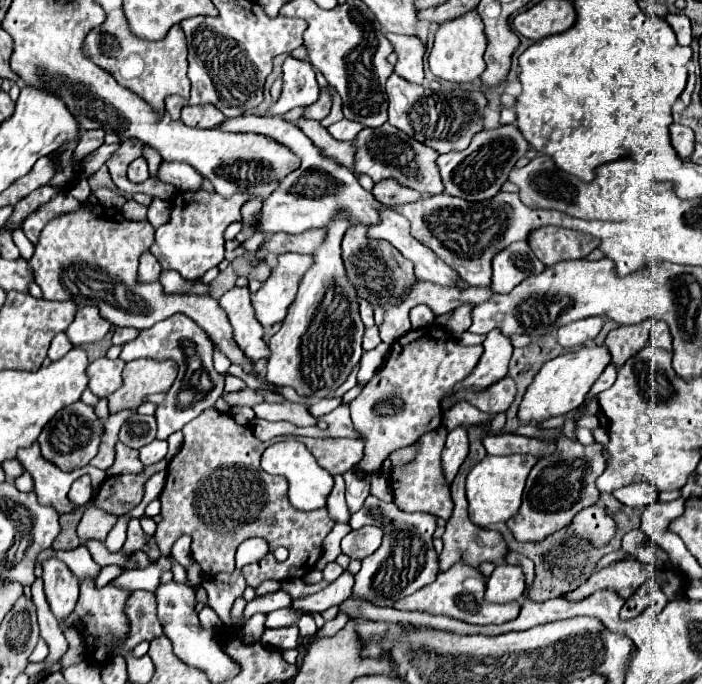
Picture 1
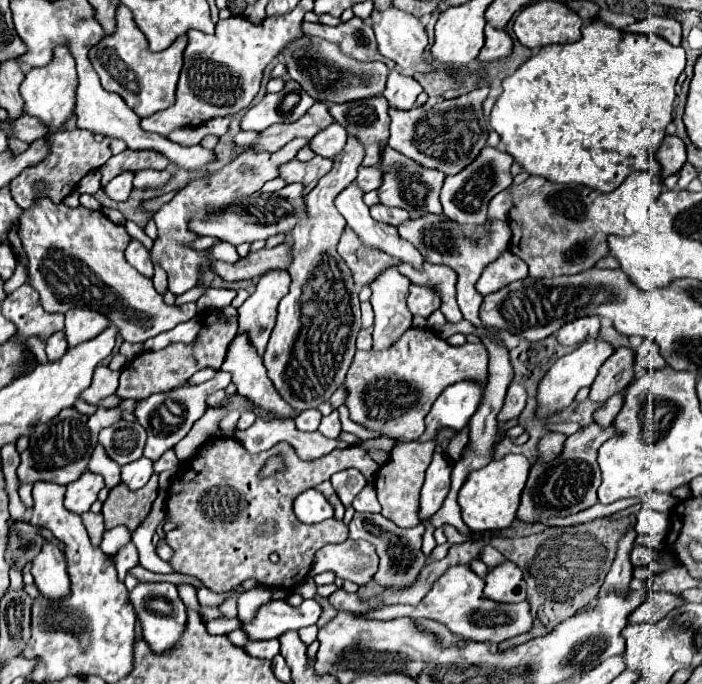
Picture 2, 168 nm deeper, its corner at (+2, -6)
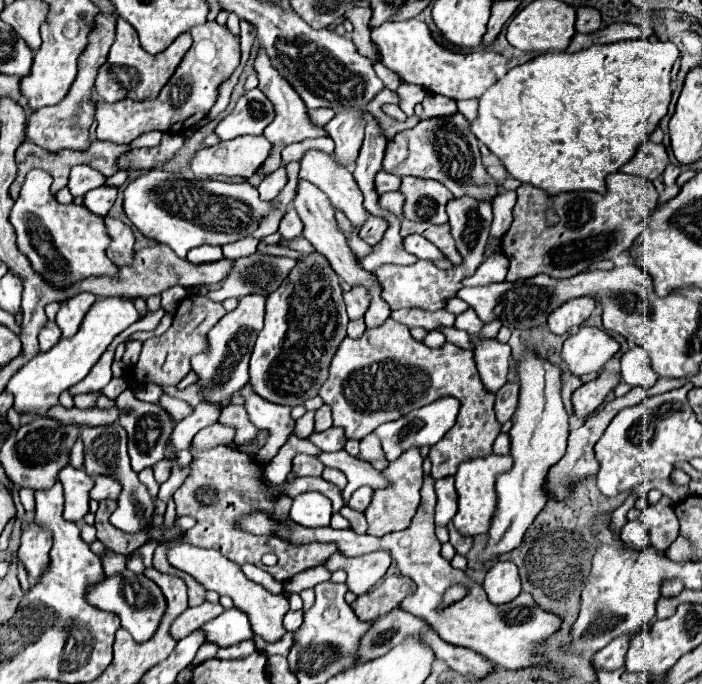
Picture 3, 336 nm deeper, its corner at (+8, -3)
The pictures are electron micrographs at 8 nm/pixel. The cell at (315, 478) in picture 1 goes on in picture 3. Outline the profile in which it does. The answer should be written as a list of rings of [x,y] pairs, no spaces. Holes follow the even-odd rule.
[[[309,492],[293,498],[291,520],[301,526],[329,526],[331,520],[331,500],[323,494]]]

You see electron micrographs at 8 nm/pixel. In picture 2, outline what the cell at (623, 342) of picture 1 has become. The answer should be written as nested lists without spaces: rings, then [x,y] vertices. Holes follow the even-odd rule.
[[[617,349],[599,369],[597,379],[591,385],[589,399],[597,403],[605,403],[611,395],[621,393],[633,379],[635,379],[635,363],[633,363],[633,349]]]

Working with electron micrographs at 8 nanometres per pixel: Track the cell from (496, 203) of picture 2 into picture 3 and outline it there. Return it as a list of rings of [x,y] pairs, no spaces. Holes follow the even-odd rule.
[[[503,190],[497,194],[497,198],[493,200],[493,222],[491,222],[491,234],[495,238],[501,238],[501,234],[505,232],[505,228],[511,226],[513,216],[511,216],[511,208],[515,206],[515,190]]]

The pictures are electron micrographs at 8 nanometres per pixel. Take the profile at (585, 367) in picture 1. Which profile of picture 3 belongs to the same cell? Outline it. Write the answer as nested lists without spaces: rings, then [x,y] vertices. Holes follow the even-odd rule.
[[[581,326],[581,330],[569,336],[563,344],[561,358],[573,376],[597,374],[603,364],[619,350],[619,344],[601,328]]]

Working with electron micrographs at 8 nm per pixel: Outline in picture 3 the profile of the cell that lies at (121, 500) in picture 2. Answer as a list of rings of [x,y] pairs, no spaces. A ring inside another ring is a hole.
[[[101,500],[99,502],[99,510],[95,514],[95,528],[97,528],[97,538],[113,552],[117,554],[131,554],[135,548],[139,548],[141,544],[145,544],[147,540],[147,528],[141,528],[135,534],[123,532],[119,528],[115,528],[109,522],[111,512],[117,508],[117,500]]]

